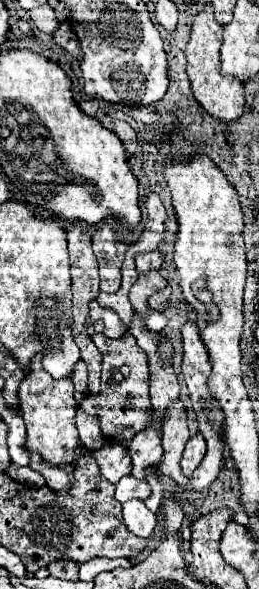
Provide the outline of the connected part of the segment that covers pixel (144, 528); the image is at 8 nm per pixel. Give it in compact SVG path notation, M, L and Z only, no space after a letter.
M131 499L123 503L123 521L137 537L149 537L155 529L155 513L151 513L143 499Z

